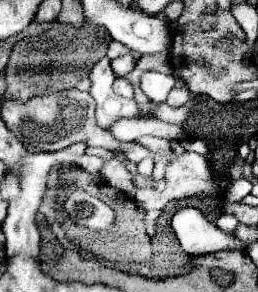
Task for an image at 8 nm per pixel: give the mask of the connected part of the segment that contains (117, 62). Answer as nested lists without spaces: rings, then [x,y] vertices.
[[[121,55],[121,57],[117,57],[117,59],[111,61],[111,67],[113,67],[115,75],[121,77],[121,75],[127,75],[129,71],[133,71],[135,63],[137,63],[137,59],[133,55]]]

